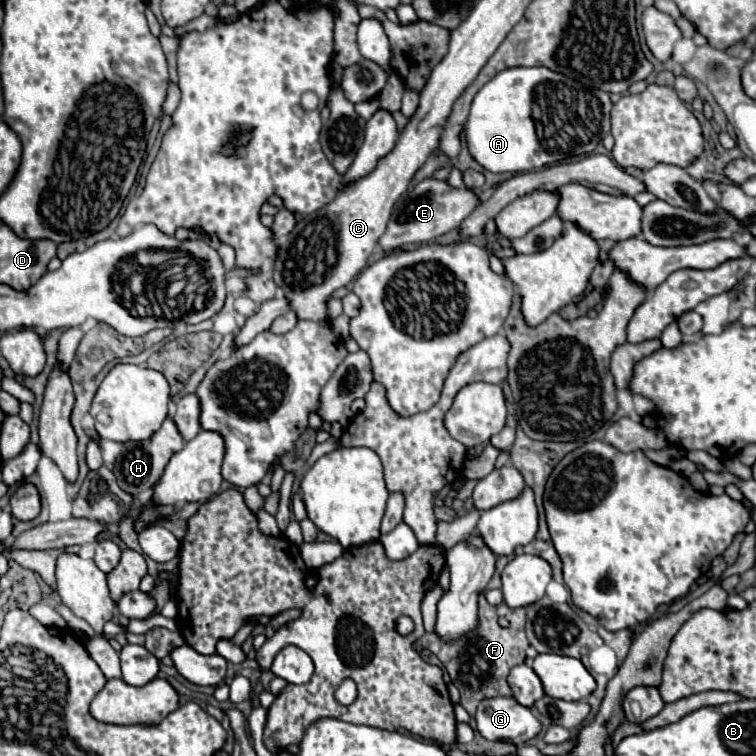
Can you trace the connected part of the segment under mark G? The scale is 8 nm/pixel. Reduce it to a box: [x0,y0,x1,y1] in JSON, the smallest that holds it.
[474,697,542,745]

